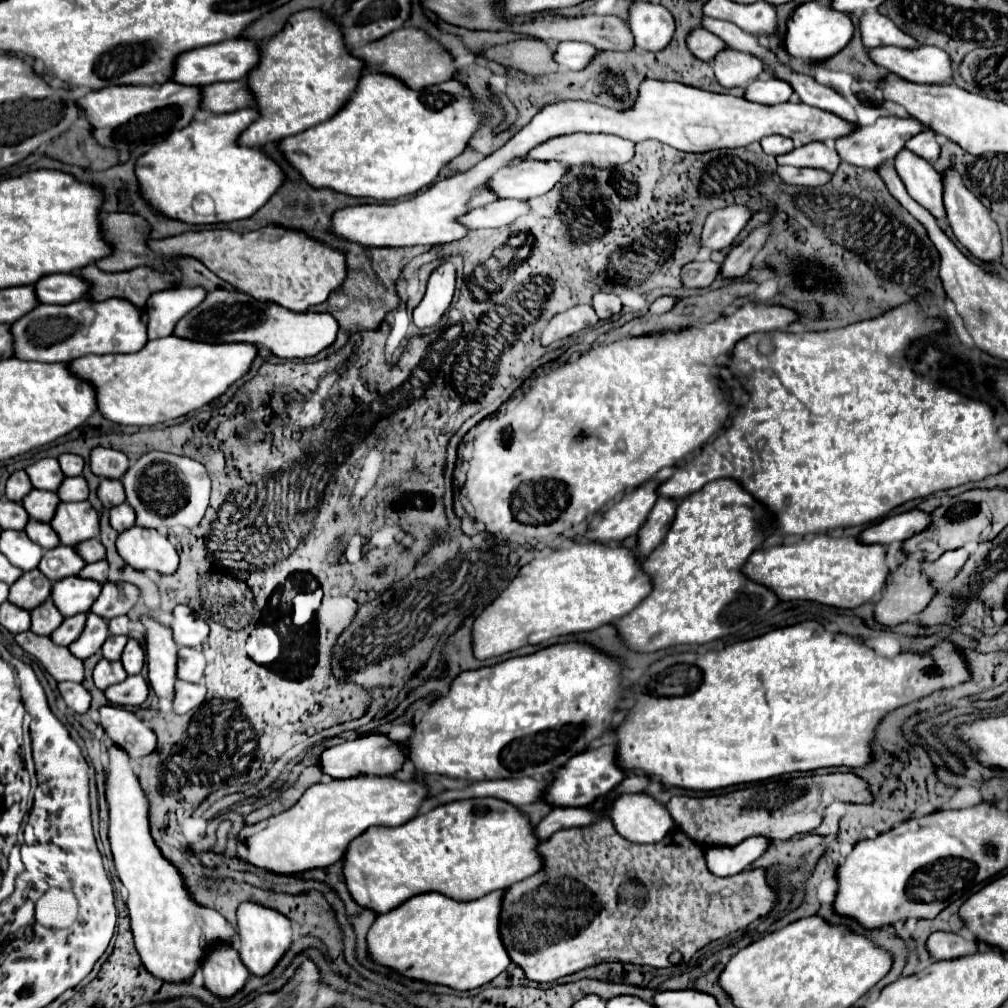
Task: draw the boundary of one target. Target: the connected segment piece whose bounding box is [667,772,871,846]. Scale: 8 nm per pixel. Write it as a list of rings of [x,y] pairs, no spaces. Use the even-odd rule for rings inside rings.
[[[823,774],[805,776],[793,780],[773,780],[755,784],[743,790],[733,790],[729,794],[687,798],[673,796],[667,810],[681,832],[703,846],[735,846],[751,836],[763,836],[771,842],[789,840],[797,834],[807,834],[821,824],[823,810],[831,802],[871,802],[871,792],[867,784],[855,774]]]

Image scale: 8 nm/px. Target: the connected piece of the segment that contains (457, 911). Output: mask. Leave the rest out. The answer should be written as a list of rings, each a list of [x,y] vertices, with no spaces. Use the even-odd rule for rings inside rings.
[[[503,890],[473,902],[455,902],[437,892],[413,896],[373,922],[367,932],[367,956],[409,980],[441,984],[459,992],[479,988],[511,964],[499,938],[501,898]]]

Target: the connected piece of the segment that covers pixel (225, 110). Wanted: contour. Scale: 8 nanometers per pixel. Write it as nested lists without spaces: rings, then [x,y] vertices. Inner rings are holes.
[[[245,80],[239,82],[217,82],[203,86],[203,110],[211,114],[229,114],[251,106],[253,98],[247,92]]]

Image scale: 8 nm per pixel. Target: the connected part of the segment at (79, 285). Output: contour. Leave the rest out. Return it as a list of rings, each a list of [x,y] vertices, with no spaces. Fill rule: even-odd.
[[[49,274],[39,278],[35,294],[41,304],[67,304],[71,300],[85,298],[87,284],[83,284],[75,274]]]

